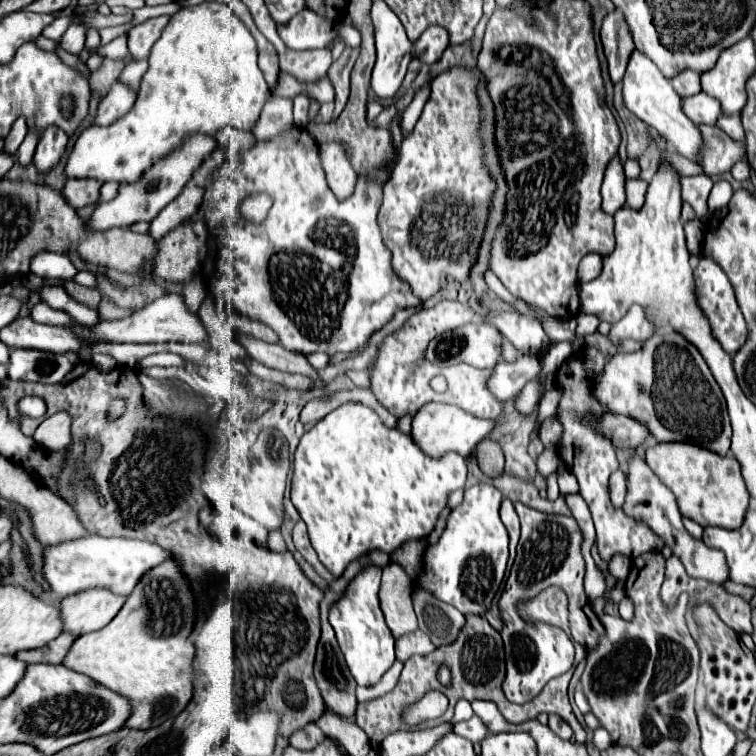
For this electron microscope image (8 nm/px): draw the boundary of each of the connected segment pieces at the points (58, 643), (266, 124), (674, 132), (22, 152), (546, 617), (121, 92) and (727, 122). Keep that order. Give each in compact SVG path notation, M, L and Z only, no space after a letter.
M62 633L56 639L52 639L46 647L42 649L34 649L34 651L20 651L16 655L16 659L26 661L26 663L50 663L50 665L58 665L62 663L62 659L66 657L70 645L72 645L72 635L70 633Z
M272 97L260 113L260 119L256 121L252 133L256 139L272 137L274 133L280 133L282 129L288 129L294 125L292 121L292 99L284 97Z
M634 49L630 55L630 61L628 61L622 85L624 85L622 91L624 91L626 107L646 125L660 131L660 135L664 135L680 155L696 161L698 153L702 151L700 133L698 133L696 125L682 113L682 97L678 97L678 93L674 93L670 81L656 69L654 61L648 59L644 53L640 53L638 49Z
M28 131L26 137L24 137L24 141L22 141L22 145L20 145L20 149L18 149L18 161L20 161L22 165L28 165L28 163L32 161L36 143L38 143L38 139L36 139L34 131Z
M548 587L534 599L520 603L520 615L524 620L554 623L570 635L568 621L568 597L560 587Z
M114 83L110 87L108 95L98 105L94 125L110 125L110 123L118 121L120 117L124 117L132 109L134 97L136 97L136 91L128 89L122 83Z
M722 115L716 121L716 127L720 127L722 131L726 131L730 137L734 137L734 141L744 141L744 129L742 129L742 123L740 123L738 115L734 115L734 117Z

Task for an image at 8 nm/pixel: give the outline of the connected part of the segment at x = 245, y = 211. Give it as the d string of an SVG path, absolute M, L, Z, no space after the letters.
M258 193L254 197L248 197L242 203L240 211L250 221L264 221L266 219L266 213L270 211L270 205L272 205L270 197L266 197L266 193Z

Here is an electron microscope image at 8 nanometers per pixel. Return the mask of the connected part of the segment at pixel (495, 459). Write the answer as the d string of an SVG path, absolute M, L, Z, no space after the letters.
M484 439L478 443L476 447L476 459L478 459L478 467L484 475L488 477L500 477L504 473L504 453L498 447L498 443Z

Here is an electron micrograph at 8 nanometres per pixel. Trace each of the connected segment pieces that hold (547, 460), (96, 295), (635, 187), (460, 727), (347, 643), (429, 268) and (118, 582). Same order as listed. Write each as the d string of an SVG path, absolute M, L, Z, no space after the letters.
M546 449L542 455L540 455L540 459L536 461L536 465L538 465L538 471L542 473L542 475L550 475L550 473L556 473L556 469L558 469L558 455L556 455L556 451L554 449Z
M66 279L66 281L62 283L62 287L64 287L64 291L66 291L70 297L74 297L76 301L80 301L82 305L86 305L86 307L90 307L90 309L98 309L98 307L100 307L102 297L100 297L100 291L98 291L98 289L88 289L88 287L76 283L74 279Z
M626 179L626 205L628 207L640 207L644 201L644 193L646 193L646 181L642 179Z
M478 717L454 723L454 733L458 733L464 739L470 739L472 743L478 743L478 741L482 741L488 735L486 727L482 725L482 721L478 721Z
M368 566L362 570L346 587L344 595L330 607L328 621L336 631L336 639L346 657L348 669L358 685L374 685L394 663L394 637L386 625L380 608L378 591L381 582L381 569Z
M454 67L438 75L430 85L430 97L416 123L412 135L402 141L400 159L394 167L390 183L382 189L382 205L378 211L378 225L382 241L388 247L392 269L398 279L408 283L412 293L426 301L438 289L444 277L464 279L474 265L478 241L482 239L484 217L488 213L488 199L494 191L494 181L488 177L488 169L482 161L482 147L478 143L478 101L474 95L474 83L482 81L480 71Z
M86 535L46 547L42 553L42 575L50 585L52 595L56 595L58 599L94 587L110 589L116 595L126 595L140 581L142 573L168 559L170 555L154 543L138 539L116 539L116 537L106 539L98 535Z

